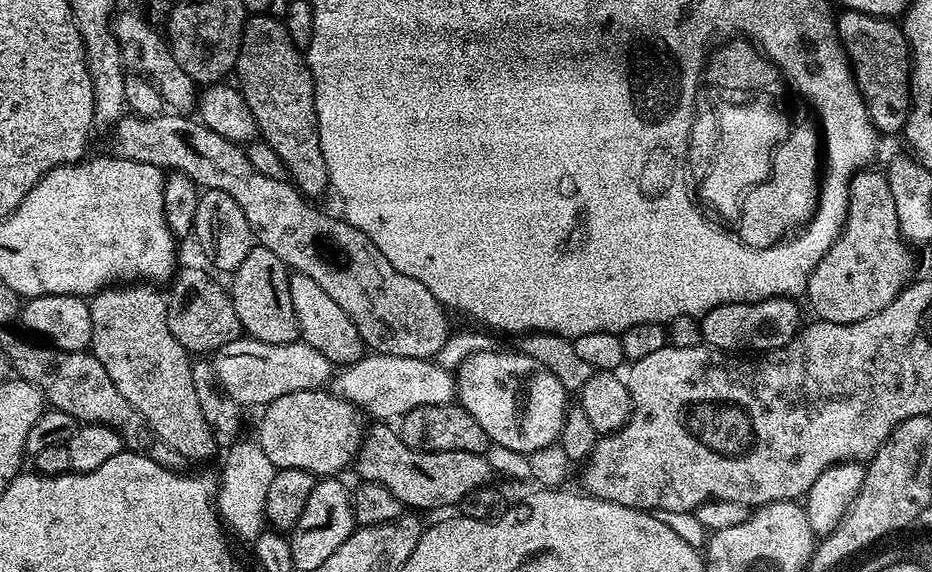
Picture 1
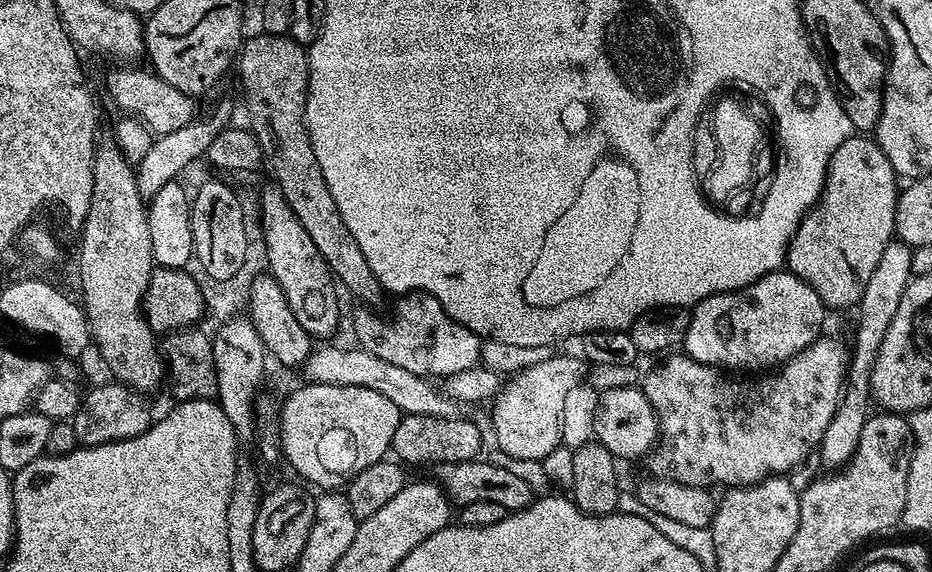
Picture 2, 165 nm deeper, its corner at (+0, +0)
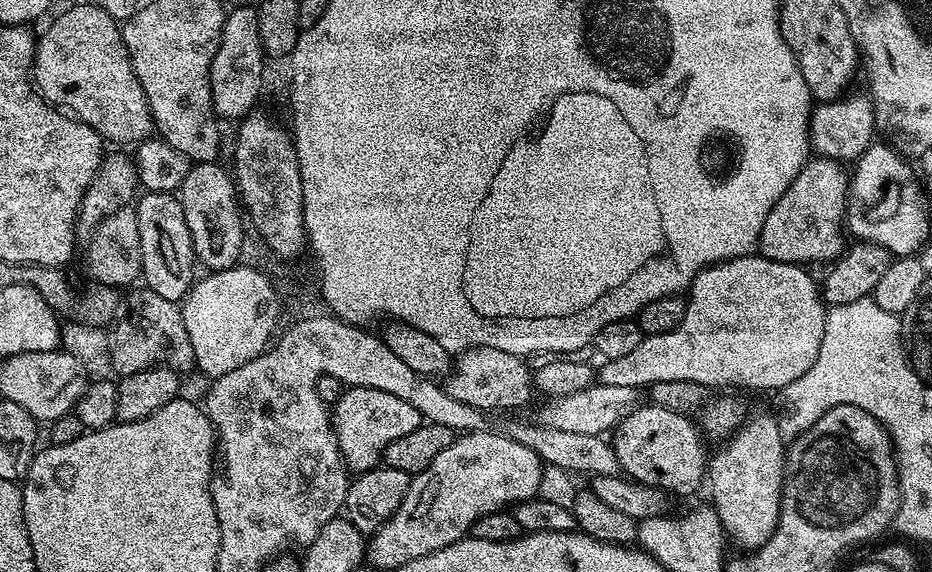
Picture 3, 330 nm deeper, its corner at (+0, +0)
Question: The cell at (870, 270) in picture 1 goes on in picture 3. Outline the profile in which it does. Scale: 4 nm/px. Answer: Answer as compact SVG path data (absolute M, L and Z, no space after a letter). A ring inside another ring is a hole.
M823 158L809 159L804 169L790 182L786 194L778 198L774 210L766 216L766 222L762 222L762 234L758 245L759 255L771 260L781 260L787 264L811 265L811 260L828 260L832 262L845 251L844 236L845 227L845 201L848 198L849 173L844 173L843 163L826 160Z

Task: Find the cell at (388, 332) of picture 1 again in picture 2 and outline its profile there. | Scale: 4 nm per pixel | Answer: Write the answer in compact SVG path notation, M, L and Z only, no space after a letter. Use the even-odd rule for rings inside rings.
M410 292L399 297L396 313L393 316L375 316L375 311L362 310L352 320L352 328L356 331L355 343L366 349L374 358L383 358L394 366L402 366L402 370L410 370L410 374L418 374L429 378L447 378L454 374L462 374L462 370L470 370L481 363L481 337L476 336L466 326L462 326L438 300L429 292Z

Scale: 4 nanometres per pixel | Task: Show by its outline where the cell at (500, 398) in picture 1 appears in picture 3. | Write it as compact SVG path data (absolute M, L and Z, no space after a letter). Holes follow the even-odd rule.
M759 254L739 256L733 260L723 260L721 264L712 264L708 268L703 268L687 289L686 314L680 325L666 334L645 336L642 342L638 342L638 347L633 352L625 354L623 358L604 360L601 363L601 368L600 366L598 368L599 383L606 386L630 386L643 389L645 386L651 386L658 382L698 382L705 384L709 390L732 390L728 388L776 388L776 390L783 390L786 386L790 386L790 382L802 378L802 374L806 374L806 370L810 370L810 366L814 366L814 358L818 358L818 350L822 350L822 334L826 330L828 314L821 289L818 287L817 281L816 284L812 281L812 276L808 271L807 267L799 264L787 264L781 260L771 260Z

